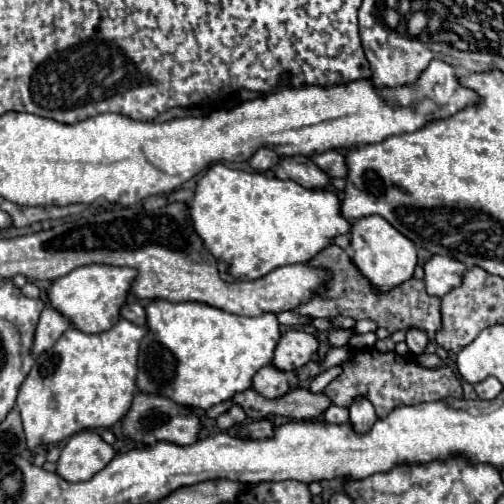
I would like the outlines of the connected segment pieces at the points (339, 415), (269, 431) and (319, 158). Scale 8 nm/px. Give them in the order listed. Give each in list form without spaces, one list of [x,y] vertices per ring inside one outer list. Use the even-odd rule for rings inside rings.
[[[331,405],[331,407],[325,411],[325,421],[327,421],[327,423],[347,423],[347,421],[349,421],[349,409],[347,409],[347,407]]]
[[[267,419],[251,421],[237,431],[237,437],[249,437],[249,439],[267,439],[271,435],[273,435],[273,425]]]
[[[325,151],[319,155],[309,157],[321,171],[325,171],[329,177],[345,177],[347,175],[347,165],[345,157],[337,151]]]

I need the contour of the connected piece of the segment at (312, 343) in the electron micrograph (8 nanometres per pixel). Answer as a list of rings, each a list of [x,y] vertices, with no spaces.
[[[289,329],[275,347],[273,365],[281,371],[299,369],[311,361],[311,355],[319,349],[319,341],[315,335]]]

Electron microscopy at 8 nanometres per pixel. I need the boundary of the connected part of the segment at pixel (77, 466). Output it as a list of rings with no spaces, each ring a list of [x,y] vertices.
[[[81,431],[73,435],[61,451],[57,461],[57,475],[69,483],[91,479],[115,457],[115,449],[107,445],[97,433]]]

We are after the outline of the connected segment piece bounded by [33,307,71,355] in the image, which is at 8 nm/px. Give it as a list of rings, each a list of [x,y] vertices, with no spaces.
[[[45,307],[35,331],[35,341],[33,341],[33,353],[39,355],[43,351],[47,351],[49,347],[53,347],[53,343],[71,327],[71,321],[61,315],[57,309],[53,307]]]

